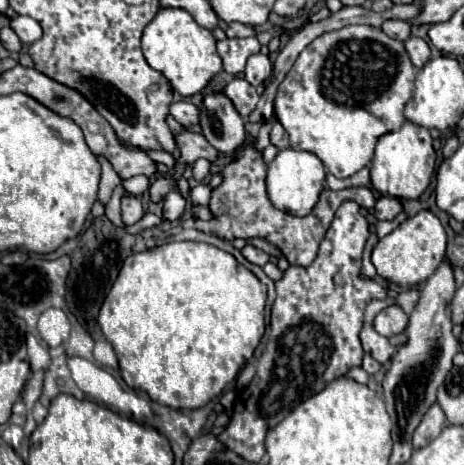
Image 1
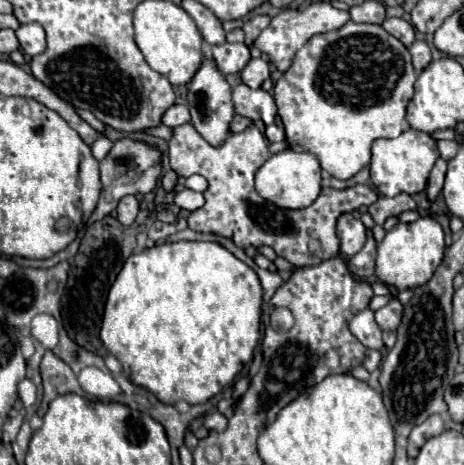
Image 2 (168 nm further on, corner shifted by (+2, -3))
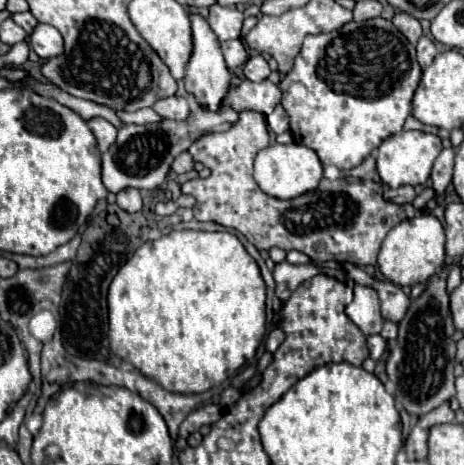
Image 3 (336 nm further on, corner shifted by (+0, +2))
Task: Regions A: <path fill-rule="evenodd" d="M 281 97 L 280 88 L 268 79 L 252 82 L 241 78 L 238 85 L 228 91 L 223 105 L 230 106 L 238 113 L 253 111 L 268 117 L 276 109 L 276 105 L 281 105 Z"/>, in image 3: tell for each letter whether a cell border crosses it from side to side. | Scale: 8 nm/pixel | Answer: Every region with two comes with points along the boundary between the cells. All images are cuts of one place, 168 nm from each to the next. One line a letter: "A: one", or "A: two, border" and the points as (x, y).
A: one

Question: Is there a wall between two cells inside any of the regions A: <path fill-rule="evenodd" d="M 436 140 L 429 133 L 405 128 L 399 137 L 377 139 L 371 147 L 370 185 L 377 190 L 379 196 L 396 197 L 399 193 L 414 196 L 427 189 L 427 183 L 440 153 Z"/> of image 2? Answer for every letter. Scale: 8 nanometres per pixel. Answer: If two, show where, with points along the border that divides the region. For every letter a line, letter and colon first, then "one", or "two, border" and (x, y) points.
A: one

